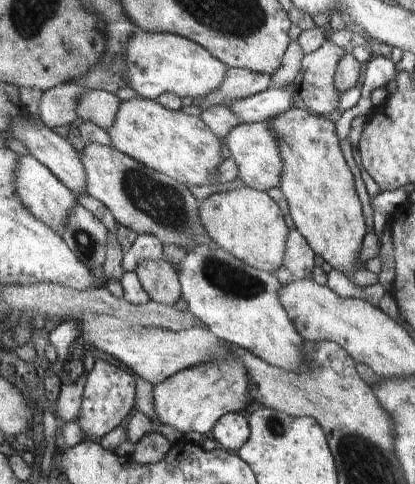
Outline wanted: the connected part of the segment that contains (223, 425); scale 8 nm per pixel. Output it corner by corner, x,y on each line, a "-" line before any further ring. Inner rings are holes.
239,413
221,416
212,429
212,436
229,452
237,451
249,437
249,422

